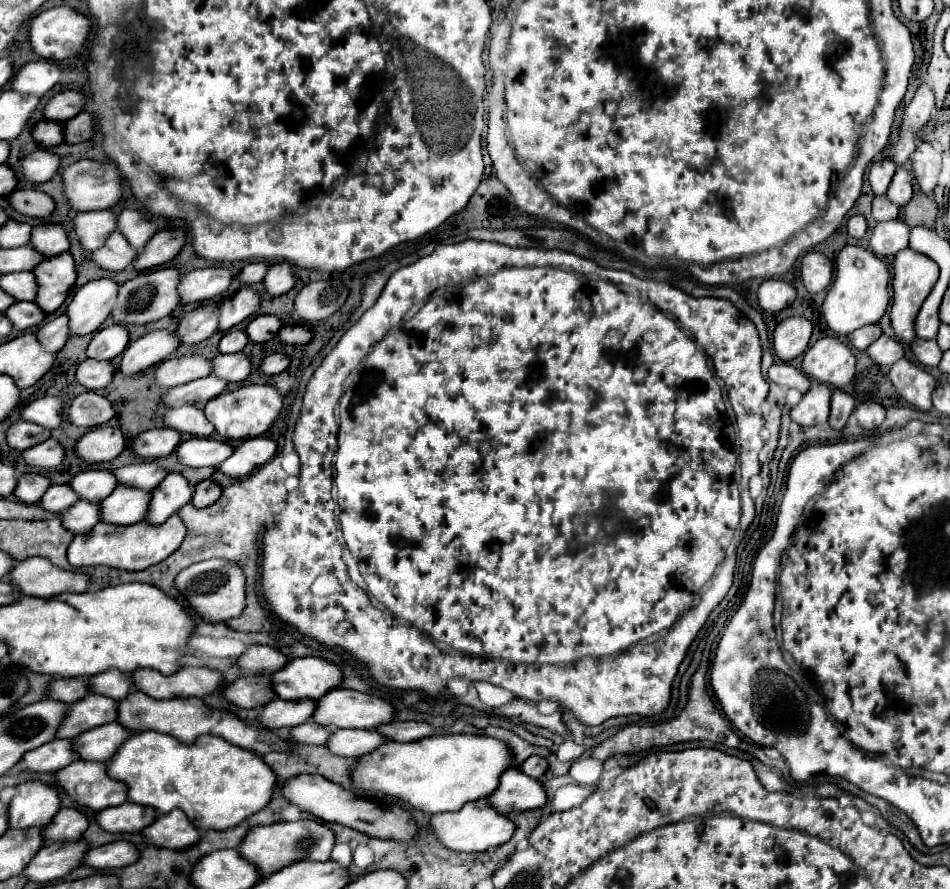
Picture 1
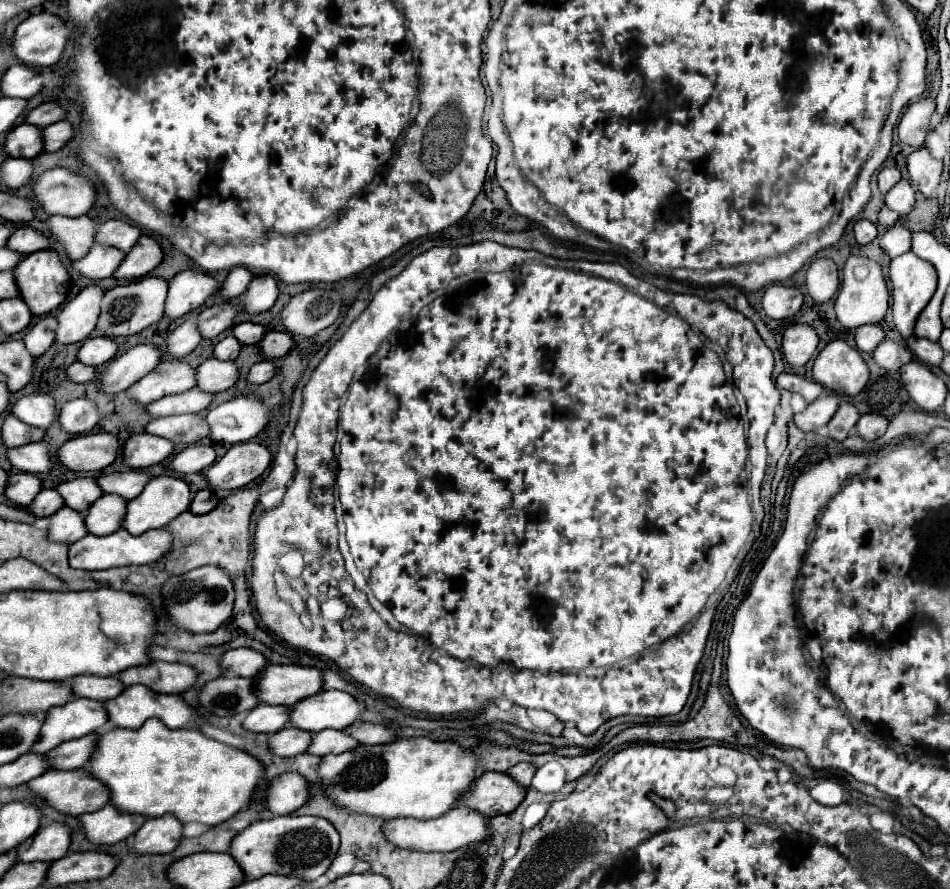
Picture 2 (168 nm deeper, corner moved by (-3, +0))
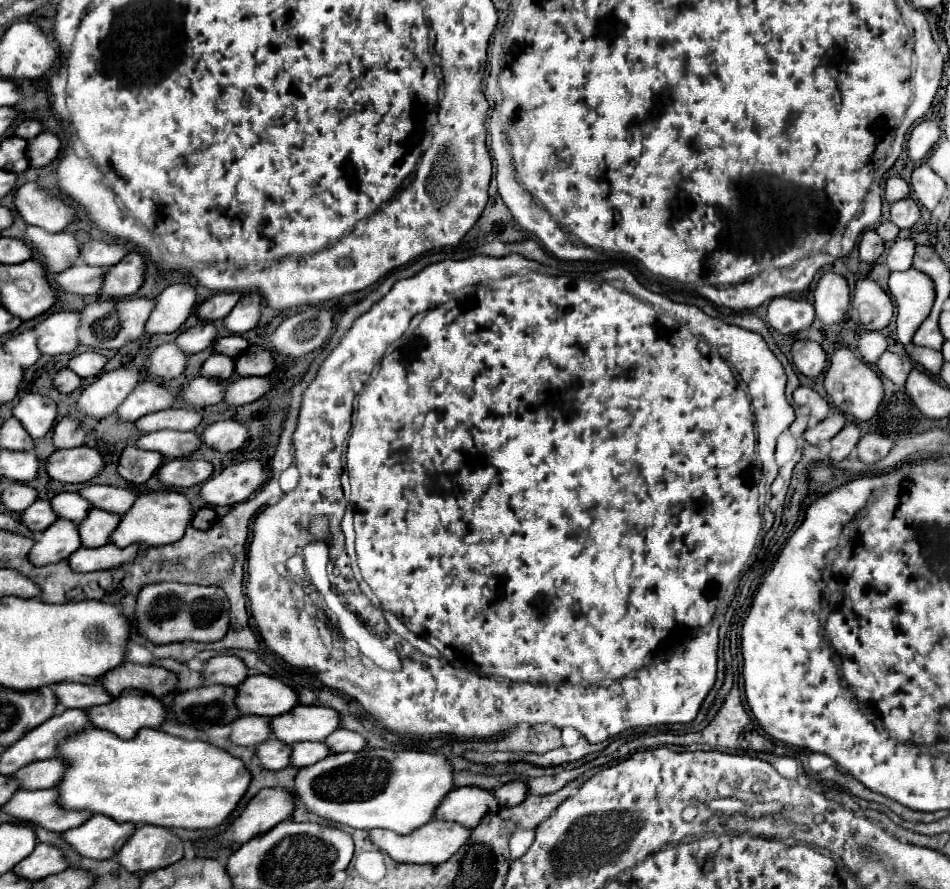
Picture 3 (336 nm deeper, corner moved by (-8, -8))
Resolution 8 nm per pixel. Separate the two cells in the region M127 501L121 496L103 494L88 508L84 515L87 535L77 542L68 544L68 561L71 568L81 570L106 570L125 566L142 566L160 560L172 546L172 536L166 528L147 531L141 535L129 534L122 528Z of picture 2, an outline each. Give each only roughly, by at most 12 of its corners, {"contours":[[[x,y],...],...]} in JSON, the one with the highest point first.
{"contours":[[[103,494],[84,515],[87,533],[122,528],[127,501]],[[120,528],[68,544],[71,568],[89,571],[160,560],[166,528]]]}

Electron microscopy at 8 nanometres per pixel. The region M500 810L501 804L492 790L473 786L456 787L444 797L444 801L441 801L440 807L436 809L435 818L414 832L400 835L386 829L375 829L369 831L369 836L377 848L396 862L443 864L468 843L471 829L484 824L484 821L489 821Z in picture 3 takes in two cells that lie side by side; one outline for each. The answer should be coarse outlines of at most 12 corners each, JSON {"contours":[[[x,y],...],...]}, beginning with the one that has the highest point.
{"contours":[[[456,787],[435,818],[473,829],[501,804],[492,790]],[[434,818],[414,832],[369,831],[396,862],[443,864],[471,828]]]}

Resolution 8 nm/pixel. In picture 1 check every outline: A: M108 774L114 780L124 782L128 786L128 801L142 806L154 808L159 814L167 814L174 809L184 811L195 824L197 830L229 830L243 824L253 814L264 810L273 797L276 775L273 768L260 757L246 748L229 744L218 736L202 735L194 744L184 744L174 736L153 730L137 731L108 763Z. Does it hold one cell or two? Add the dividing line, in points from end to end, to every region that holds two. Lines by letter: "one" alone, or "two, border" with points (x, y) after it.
A: one

